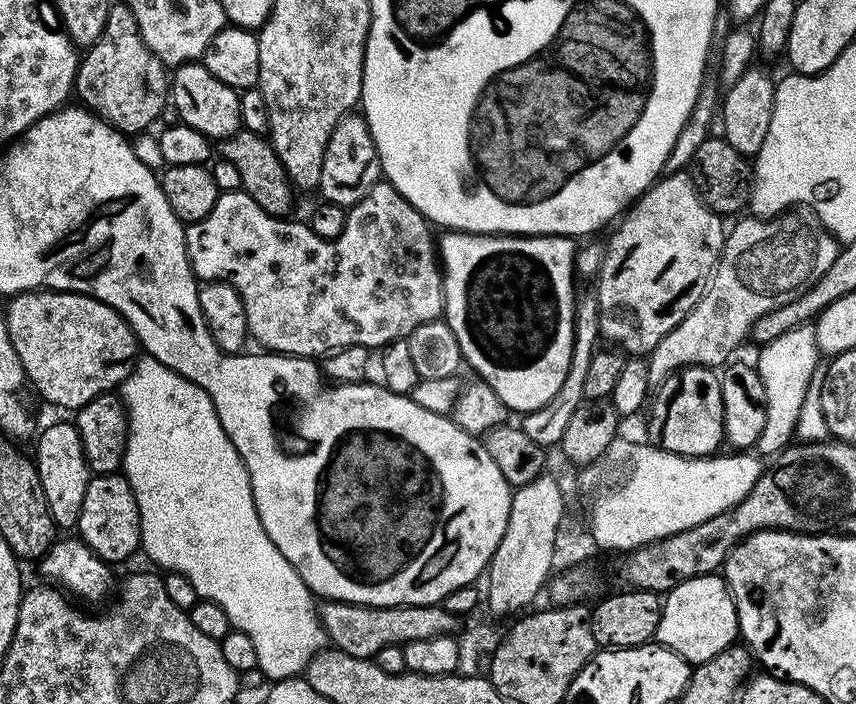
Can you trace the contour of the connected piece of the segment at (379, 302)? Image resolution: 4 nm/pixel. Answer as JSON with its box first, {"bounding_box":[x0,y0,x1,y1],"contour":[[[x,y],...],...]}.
{"bounding_box":[184,182,444,358],"contour":[[[377,182],[369,190],[368,195],[364,196],[351,208],[347,209],[348,217],[346,226],[342,234],[338,234],[336,240],[323,240],[318,238],[318,234],[312,232],[307,223],[295,224],[292,218],[281,218],[266,214],[254,198],[243,190],[235,192],[221,192],[218,202],[214,202],[214,210],[206,214],[198,222],[187,225],[184,230],[184,245],[188,251],[188,261],[192,267],[192,273],[195,274],[197,281],[207,282],[210,280],[225,280],[242,298],[242,306],[246,306],[246,322],[248,330],[253,341],[257,340],[261,344],[261,349],[267,350],[272,354],[282,356],[303,356],[305,358],[323,358],[329,352],[335,352],[338,348],[346,346],[366,346],[369,350],[383,349],[385,344],[390,344],[394,340],[402,340],[408,337],[422,322],[438,320],[444,314],[444,277],[442,275],[441,265],[438,263],[438,244],[432,240],[433,229],[429,221],[425,220],[424,215],[418,211],[393,184],[387,182]]]}

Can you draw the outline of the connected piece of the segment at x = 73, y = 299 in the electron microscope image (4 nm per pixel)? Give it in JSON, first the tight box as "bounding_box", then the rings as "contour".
{"bounding_box":[3,290,138,410],"contour":[[[33,290],[31,292],[22,292],[11,297],[12,300],[8,304],[8,309],[3,313],[6,318],[6,330],[10,330],[10,342],[14,342],[14,350],[18,354],[18,362],[22,362],[24,374],[29,385],[36,387],[36,392],[48,404],[57,404],[60,408],[72,408],[71,410],[79,410],[82,406],[86,406],[86,402],[90,402],[96,396],[103,396],[111,393],[113,390],[119,389],[124,383],[124,379],[131,374],[132,369],[136,366],[138,359],[138,345],[136,343],[136,335],[134,330],[130,330],[130,326],[126,322],[126,318],[122,318],[122,314],[118,314],[118,310],[114,310],[110,306],[106,306],[106,302],[95,300],[93,296],[84,296],[81,292],[57,292],[55,290]]]}

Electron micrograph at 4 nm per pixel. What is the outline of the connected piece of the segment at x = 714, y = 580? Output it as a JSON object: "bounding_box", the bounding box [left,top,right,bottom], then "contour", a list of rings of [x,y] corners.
{"bounding_box":[655,574,738,666],"contour":[[[720,574],[695,576],[674,586],[663,597],[660,621],[656,627],[655,643],[677,652],[693,666],[703,666],[719,652],[733,647],[738,636],[736,603]]]}

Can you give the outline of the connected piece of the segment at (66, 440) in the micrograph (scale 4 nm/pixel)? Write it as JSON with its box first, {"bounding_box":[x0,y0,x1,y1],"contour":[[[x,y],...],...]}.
{"bounding_box":[34,423,90,529],"contour":[[[75,423],[52,424],[40,437],[37,435],[36,456],[34,463],[36,473],[42,482],[42,494],[48,503],[48,509],[52,515],[52,521],[57,529],[75,529],[80,522],[82,514],[82,502],[86,498],[90,469],[88,460],[84,457],[82,438],[78,434]]]}

